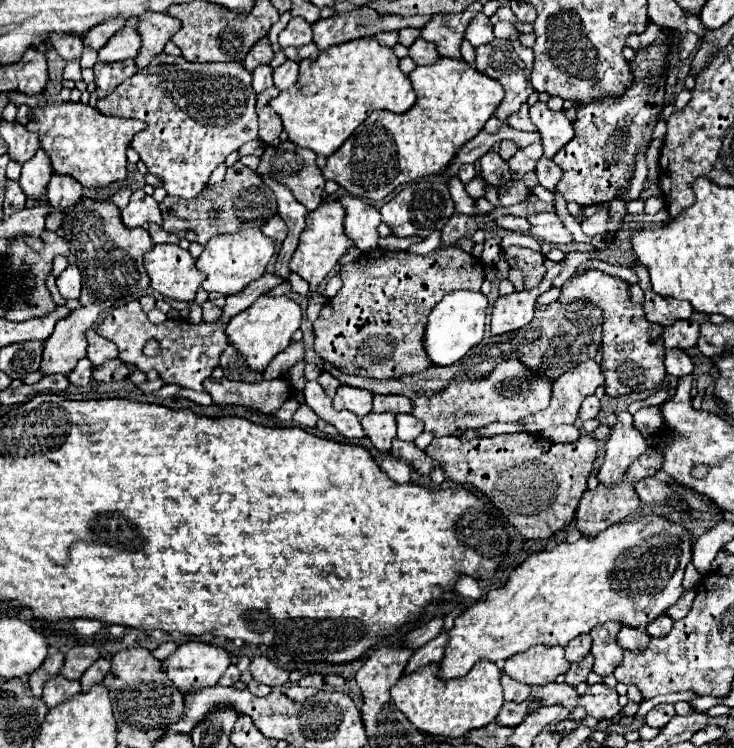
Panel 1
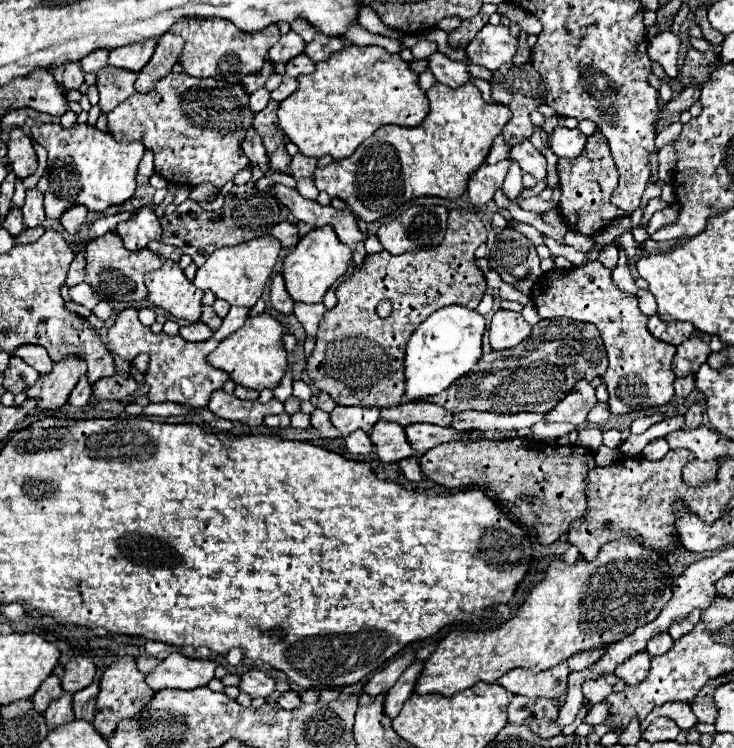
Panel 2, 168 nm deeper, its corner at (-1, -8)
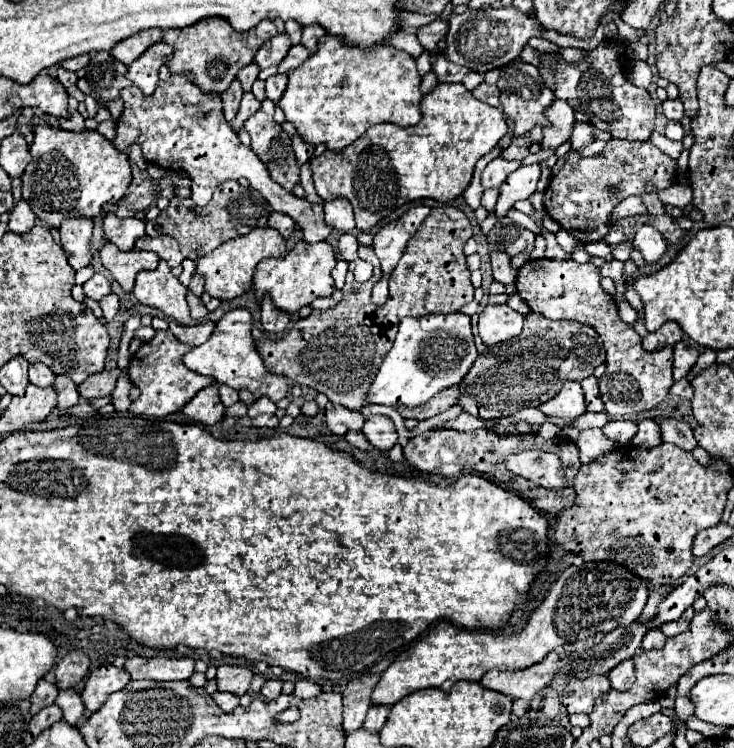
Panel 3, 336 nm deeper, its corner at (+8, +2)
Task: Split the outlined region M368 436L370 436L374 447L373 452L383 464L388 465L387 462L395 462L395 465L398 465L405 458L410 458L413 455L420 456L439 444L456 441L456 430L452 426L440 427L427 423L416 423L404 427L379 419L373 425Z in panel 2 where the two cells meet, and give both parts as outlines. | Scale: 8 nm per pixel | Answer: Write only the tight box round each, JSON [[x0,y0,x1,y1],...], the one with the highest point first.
[[368,419,416,465],[404,423,456,456]]

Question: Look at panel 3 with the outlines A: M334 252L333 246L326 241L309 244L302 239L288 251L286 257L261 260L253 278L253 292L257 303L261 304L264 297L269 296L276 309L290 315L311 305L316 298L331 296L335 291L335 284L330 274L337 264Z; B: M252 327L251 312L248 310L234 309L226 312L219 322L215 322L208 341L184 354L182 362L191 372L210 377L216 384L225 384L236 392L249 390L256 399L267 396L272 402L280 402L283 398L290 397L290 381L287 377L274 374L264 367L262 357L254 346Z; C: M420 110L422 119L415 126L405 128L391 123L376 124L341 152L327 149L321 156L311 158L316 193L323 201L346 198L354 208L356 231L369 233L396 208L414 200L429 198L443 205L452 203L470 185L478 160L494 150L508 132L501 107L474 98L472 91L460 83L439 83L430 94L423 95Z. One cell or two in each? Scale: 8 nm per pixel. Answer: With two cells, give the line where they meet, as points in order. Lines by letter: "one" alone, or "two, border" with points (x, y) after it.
A: one
B: one
C: one

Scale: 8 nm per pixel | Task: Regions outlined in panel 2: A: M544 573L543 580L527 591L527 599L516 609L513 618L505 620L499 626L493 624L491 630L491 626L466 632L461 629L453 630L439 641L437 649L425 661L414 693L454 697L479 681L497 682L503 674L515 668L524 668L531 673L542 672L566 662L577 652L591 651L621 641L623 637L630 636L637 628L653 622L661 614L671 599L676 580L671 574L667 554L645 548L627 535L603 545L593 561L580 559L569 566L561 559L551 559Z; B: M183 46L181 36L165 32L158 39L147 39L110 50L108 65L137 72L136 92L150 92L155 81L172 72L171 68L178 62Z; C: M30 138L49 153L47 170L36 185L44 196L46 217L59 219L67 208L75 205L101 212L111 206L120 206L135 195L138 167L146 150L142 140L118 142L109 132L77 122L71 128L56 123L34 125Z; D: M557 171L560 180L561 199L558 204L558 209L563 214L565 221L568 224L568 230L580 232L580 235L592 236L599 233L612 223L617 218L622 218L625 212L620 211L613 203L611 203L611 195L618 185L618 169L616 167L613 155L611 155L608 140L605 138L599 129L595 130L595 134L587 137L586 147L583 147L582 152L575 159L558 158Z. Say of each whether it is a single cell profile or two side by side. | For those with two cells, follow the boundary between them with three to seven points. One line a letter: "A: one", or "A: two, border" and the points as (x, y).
A: one
B: two, border (156, 39), (150, 58), (137, 72)
C: one
D: one

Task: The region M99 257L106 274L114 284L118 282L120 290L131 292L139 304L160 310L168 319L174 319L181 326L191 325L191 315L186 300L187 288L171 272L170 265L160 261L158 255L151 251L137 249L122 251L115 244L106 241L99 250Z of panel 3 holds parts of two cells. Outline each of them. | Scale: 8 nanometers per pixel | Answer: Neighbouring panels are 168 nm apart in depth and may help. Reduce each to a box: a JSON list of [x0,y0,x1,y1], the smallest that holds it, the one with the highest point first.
[[99,241,160,292],[131,261,191,326]]

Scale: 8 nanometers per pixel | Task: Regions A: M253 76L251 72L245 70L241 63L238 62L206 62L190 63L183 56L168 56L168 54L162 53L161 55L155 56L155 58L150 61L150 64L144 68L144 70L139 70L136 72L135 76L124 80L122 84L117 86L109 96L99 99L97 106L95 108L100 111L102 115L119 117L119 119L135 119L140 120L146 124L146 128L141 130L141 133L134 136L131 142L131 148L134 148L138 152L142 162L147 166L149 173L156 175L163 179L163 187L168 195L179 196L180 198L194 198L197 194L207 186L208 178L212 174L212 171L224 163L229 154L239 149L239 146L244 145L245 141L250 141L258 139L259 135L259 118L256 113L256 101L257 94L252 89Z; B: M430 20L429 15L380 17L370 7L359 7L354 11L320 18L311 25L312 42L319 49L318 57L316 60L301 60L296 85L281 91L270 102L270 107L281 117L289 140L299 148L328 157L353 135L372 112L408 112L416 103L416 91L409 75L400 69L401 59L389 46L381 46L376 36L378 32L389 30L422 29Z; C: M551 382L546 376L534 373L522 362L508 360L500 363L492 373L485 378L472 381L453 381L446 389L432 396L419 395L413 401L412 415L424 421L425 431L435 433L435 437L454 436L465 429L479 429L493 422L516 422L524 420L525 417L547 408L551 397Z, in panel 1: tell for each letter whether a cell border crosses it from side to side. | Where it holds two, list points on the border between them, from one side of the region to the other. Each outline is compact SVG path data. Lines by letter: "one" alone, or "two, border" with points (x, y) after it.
A: one
B: two, border (375, 37), (350, 39), (319, 51)
C: one

